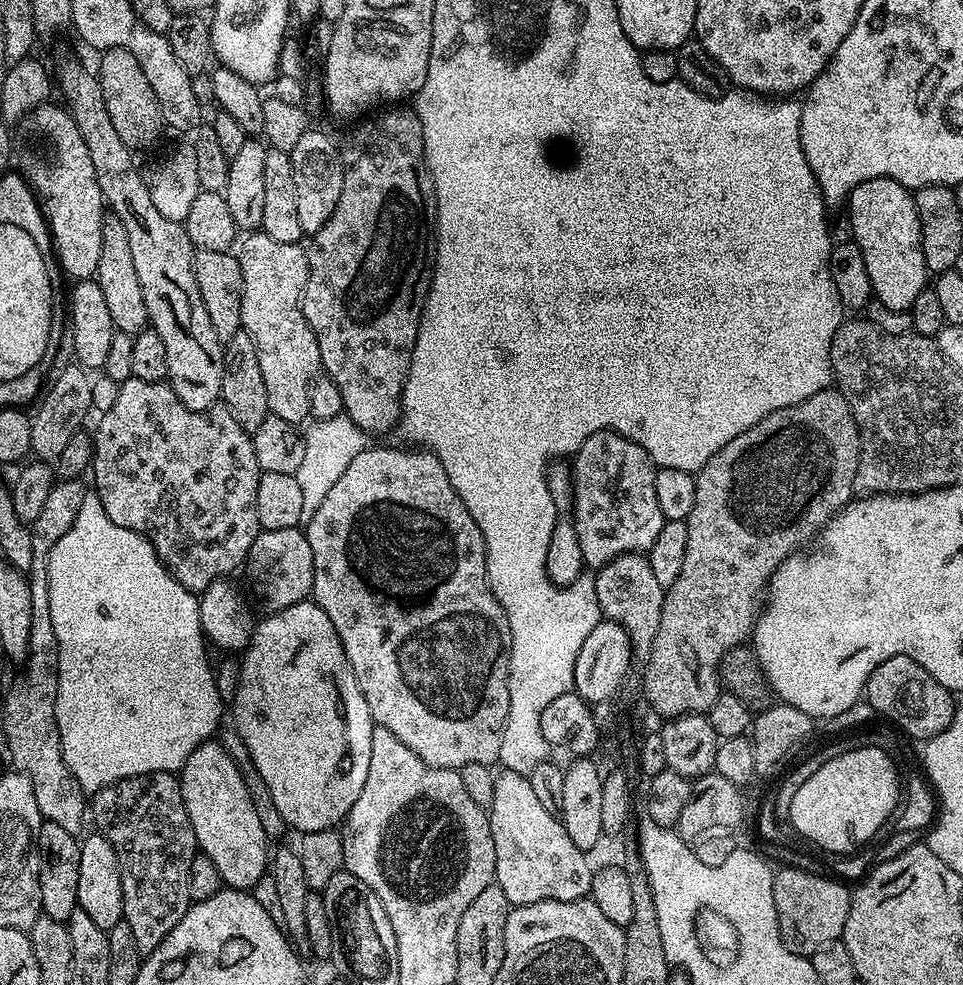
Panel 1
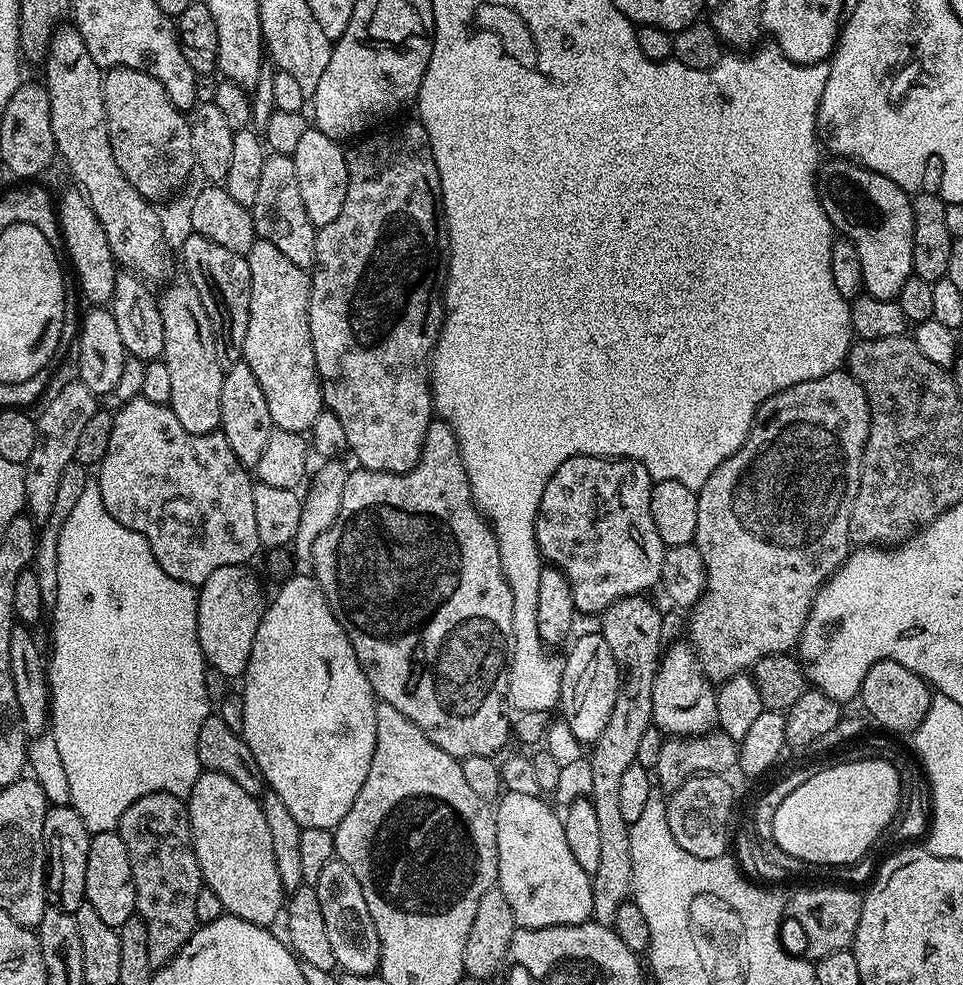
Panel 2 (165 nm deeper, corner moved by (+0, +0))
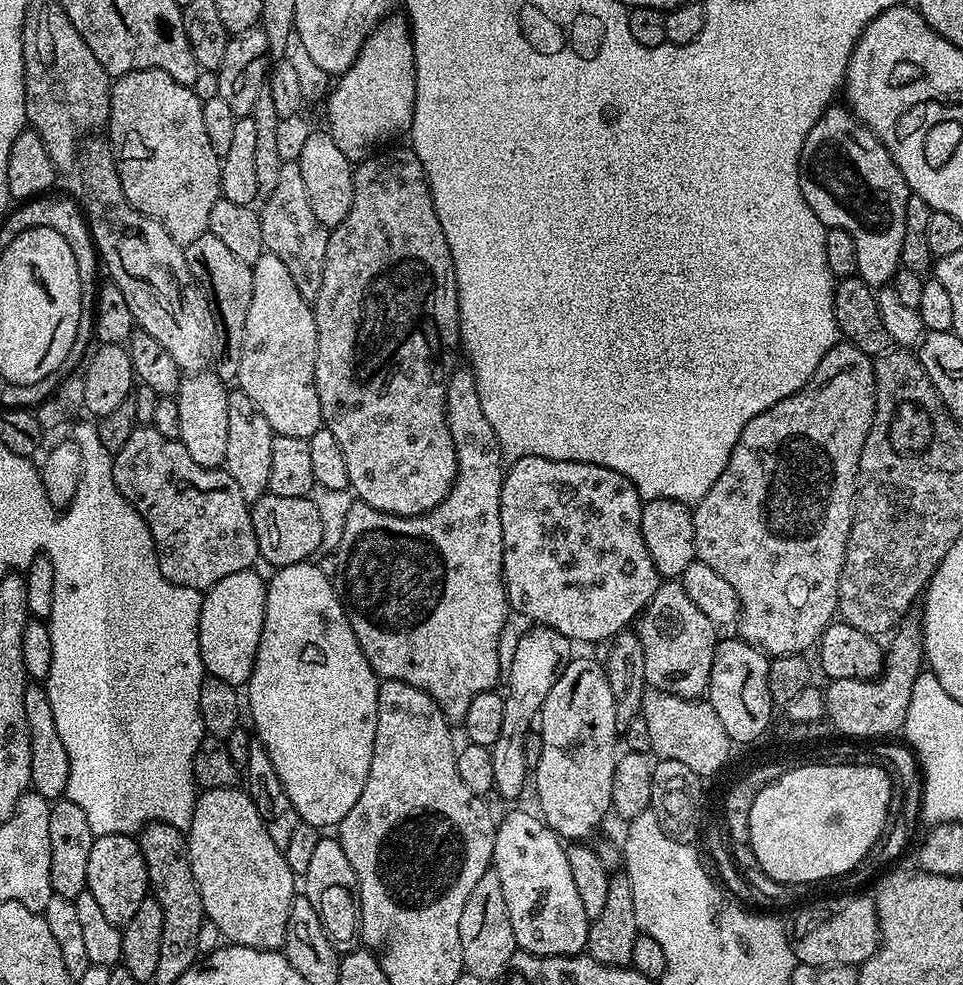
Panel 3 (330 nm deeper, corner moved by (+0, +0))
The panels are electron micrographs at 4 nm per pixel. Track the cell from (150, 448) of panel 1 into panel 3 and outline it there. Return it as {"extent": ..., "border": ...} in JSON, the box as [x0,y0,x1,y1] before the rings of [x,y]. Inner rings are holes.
{"extent":[112,426,260,590],"border":[[[138,426],[126,438],[126,446],[114,454],[112,469],[118,490],[146,522],[156,547],[158,566],[171,584],[207,590],[227,575],[246,571],[257,563],[260,551],[252,525],[252,510],[250,502],[242,498],[238,482],[223,467],[198,466],[186,454],[186,446],[182,446],[180,439],[166,438],[166,434],[158,434],[151,426]]]}

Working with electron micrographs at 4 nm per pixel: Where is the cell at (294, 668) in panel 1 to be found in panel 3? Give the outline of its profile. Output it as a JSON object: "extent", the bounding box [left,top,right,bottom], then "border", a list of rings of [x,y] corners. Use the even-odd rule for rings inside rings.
{"extent":[246,562,380,830],"border":[[[305,562],[277,568],[271,573],[273,576],[267,581],[267,596],[265,598],[265,620],[261,631],[260,645],[257,648],[256,661],[253,664],[252,676],[246,685],[246,712],[252,715],[251,727],[254,736],[270,754],[270,762],[274,762],[274,770],[278,770],[278,778],[282,778],[282,786],[294,802],[294,810],[300,815],[303,823],[321,830],[335,829],[354,810],[354,802],[358,802],[362,794],[362,786],[366,786],[366,778],[370,774],[370,758],[374,754],[374,734],[378,722],[378,690],[380,685],[376,671],[370,666],[366,654],[360,648],[358,638],[348,621],[346,605],[341,593],[332,585],[333,581],[315,563]]]}

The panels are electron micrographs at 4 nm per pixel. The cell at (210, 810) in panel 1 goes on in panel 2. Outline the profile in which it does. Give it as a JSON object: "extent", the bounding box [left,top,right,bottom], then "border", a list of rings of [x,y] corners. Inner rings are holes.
{"extent":[186,770,286,926],"border":[[[204,770],[194,782],[186,803],[192,849],[198,858],[203,883],[218,894],[218,902],[222,902],[227,915],[272,926],[279,916],[281,919],[286,893],[278,878],[274,845],[270,843],[270,830],[266,827],[259,799],[246,794],[234,778]]]}

